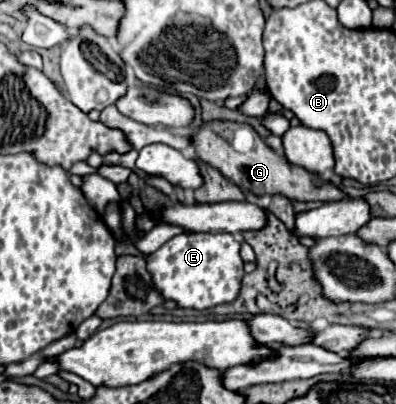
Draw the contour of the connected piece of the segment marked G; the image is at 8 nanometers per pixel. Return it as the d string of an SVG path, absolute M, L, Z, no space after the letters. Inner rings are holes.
M213 121L213 123L205 123L201 127L201 131L193 137L193 147L197 149L197 155L201 161L209 163L211 167L219 169L227 179L235 181L243 191L253 193L253 195L283 195L291 201L321 201L321 203L329 203L329 201L341 201L341 199L349 199L347 193L343 193L339 187L335 187L329 181L323 181L319 175L305 171L303 167L295 167L287 161L285 155L275 153L271 147L265 145L265 141L255 135L255 145L251 151L247 153L239 153L233 149L231 141L233 141L233 133L239 125L235 123L223 123L223 121Z

